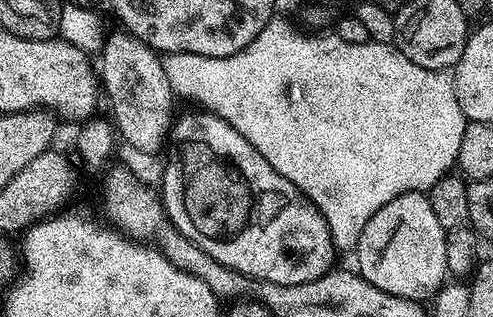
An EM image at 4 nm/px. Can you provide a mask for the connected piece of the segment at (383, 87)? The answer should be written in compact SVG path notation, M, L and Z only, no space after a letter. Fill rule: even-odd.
M274 17L268 22L266 29L262 29L262 33L258 33L258 37L254 37L254 41L246 45L246 49L230 57L202 57L198 53L165 54L163 60L166 81L170 81L173 96L180 98L181 95L182 98L197 103L200 106L197 108L203 109L209 115L216 115L219 119L225 119L234 129L238 129L238 133L242 133L242 137L246 137L246 141L250 141L250 145L254 145L254 149L258 149L258 153L262 153L262 157L266 157L266 161L270 161L270 165L274 165L274 169L278 169L278 173L282 173L286 181L296 186L320 210L322 217L326 217L326 225L330 229L332 244L335 245L337 252L352 253L358 245L362 229L378 209L382 209L384 205L402 194L411 191L429 192L439 179L453 170L451 167L457 166L462 137L469 121L465 119L462 108L458 105L453 76L448 71L422 69L422 65L414 65L414 61L410 61L410 57L403 55L392 43L369 41L362 45L346 45L346 41L342 41L342 37L334 33L308 34L312 35L302 35L286 20Z

